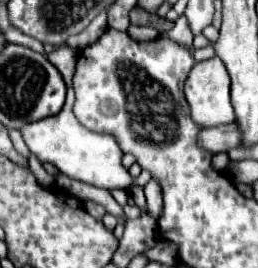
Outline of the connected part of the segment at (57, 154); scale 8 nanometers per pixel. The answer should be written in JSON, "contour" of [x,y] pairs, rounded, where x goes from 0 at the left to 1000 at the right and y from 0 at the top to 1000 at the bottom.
{"contour":[[[229,172],[182,216],[213,246],[236,254],[236,280],[260,321],[260,373],[252,373],[252,396],[229,425],[97,463],[74,485],[97,537],[151,590],[151,604],[190,604],[190,612],[221,619],[236,634],[236,649],[252,649],[283,672],[306,672],[306,679],[329,679],[353,694],[384,694],[384,701],[415,701],[415,709],[438,709],[438,701],[492,709],[500,694],[516,694],[516,664],[469,612],[477,575],[461,567],[446,515],[430,500],[376,500],[376,493],[337,485],[322,463],[306,463],[306,448],[283,425],[291,351],[283,351],[275,325],[298,235],[298,194],[283,194],[260,172]]]}

